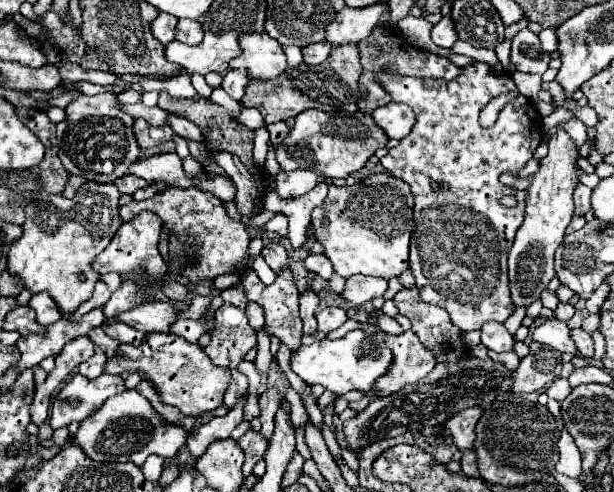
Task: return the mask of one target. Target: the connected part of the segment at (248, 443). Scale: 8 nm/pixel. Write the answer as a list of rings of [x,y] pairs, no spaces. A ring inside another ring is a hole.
[[[248,430],[244,436],[238,438],[238,444],[240,444],[240,448],[242,448],[244,454],[246,454],[242,474],[244,474],[244,476],[250,476],[254,464],[256,464],[258,460],[262,460],[262,456],[264,456],[264,452],[266,452],[266,448],[268,448],[268,440],[262,436],[262,432]]]

